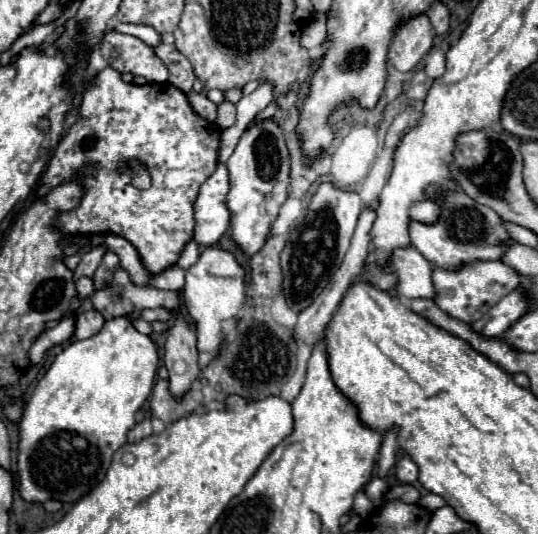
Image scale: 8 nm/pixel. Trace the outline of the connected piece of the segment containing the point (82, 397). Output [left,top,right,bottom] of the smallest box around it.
[17,315,157,505]

